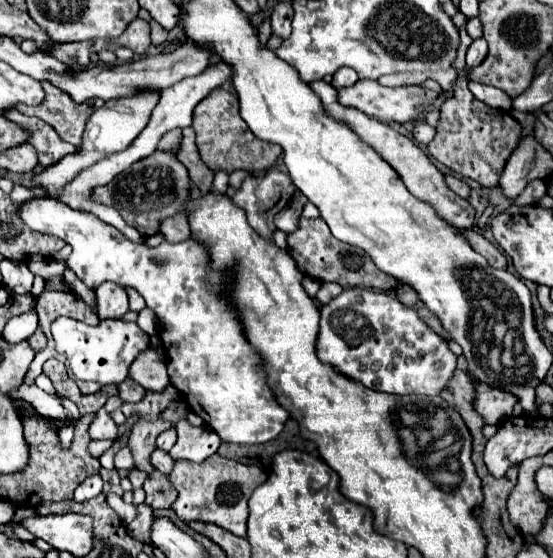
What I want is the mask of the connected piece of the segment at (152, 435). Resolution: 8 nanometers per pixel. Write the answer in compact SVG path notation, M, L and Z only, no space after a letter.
M140 418L134 424L130 434L130 446L132 446L132 454L138 470L144 470L148 474L154 470L150 464L150 454L156 448L156 436L168 428L172 428L172 424L164 422L162 418L156 418L156 420Z

